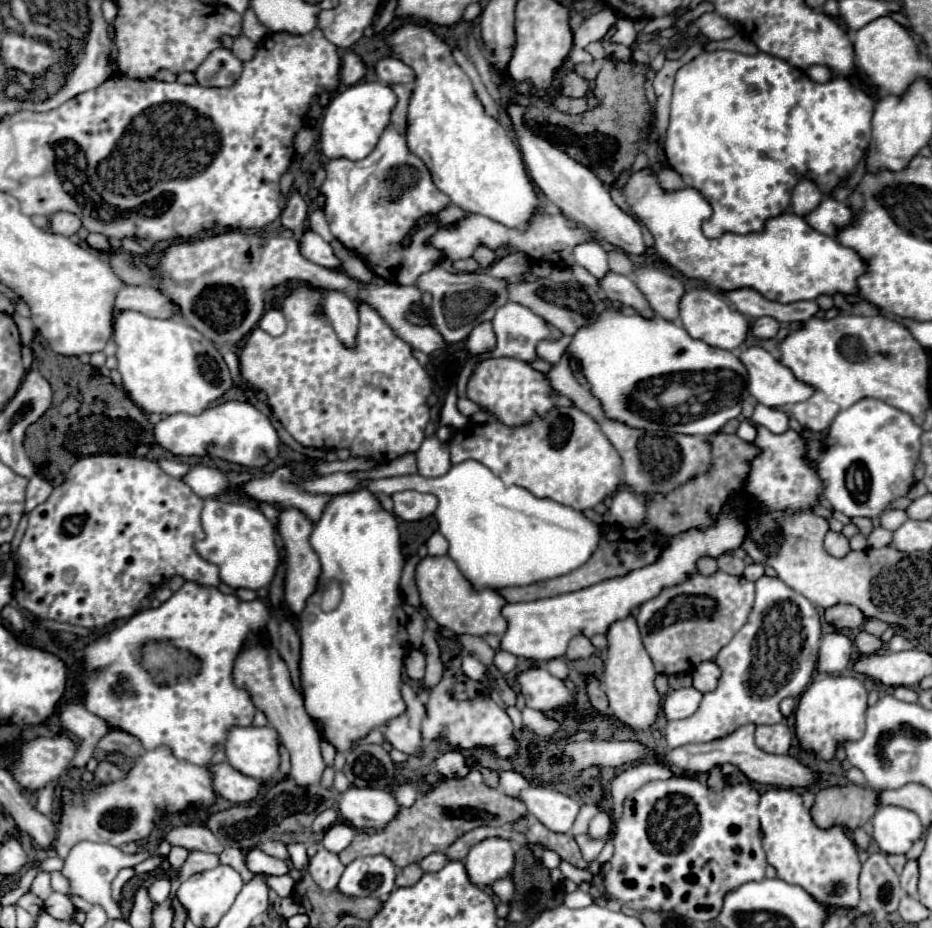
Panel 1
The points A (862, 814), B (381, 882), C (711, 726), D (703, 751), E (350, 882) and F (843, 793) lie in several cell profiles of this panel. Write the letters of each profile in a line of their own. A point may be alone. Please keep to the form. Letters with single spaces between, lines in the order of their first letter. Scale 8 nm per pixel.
A F
B E
C
D

